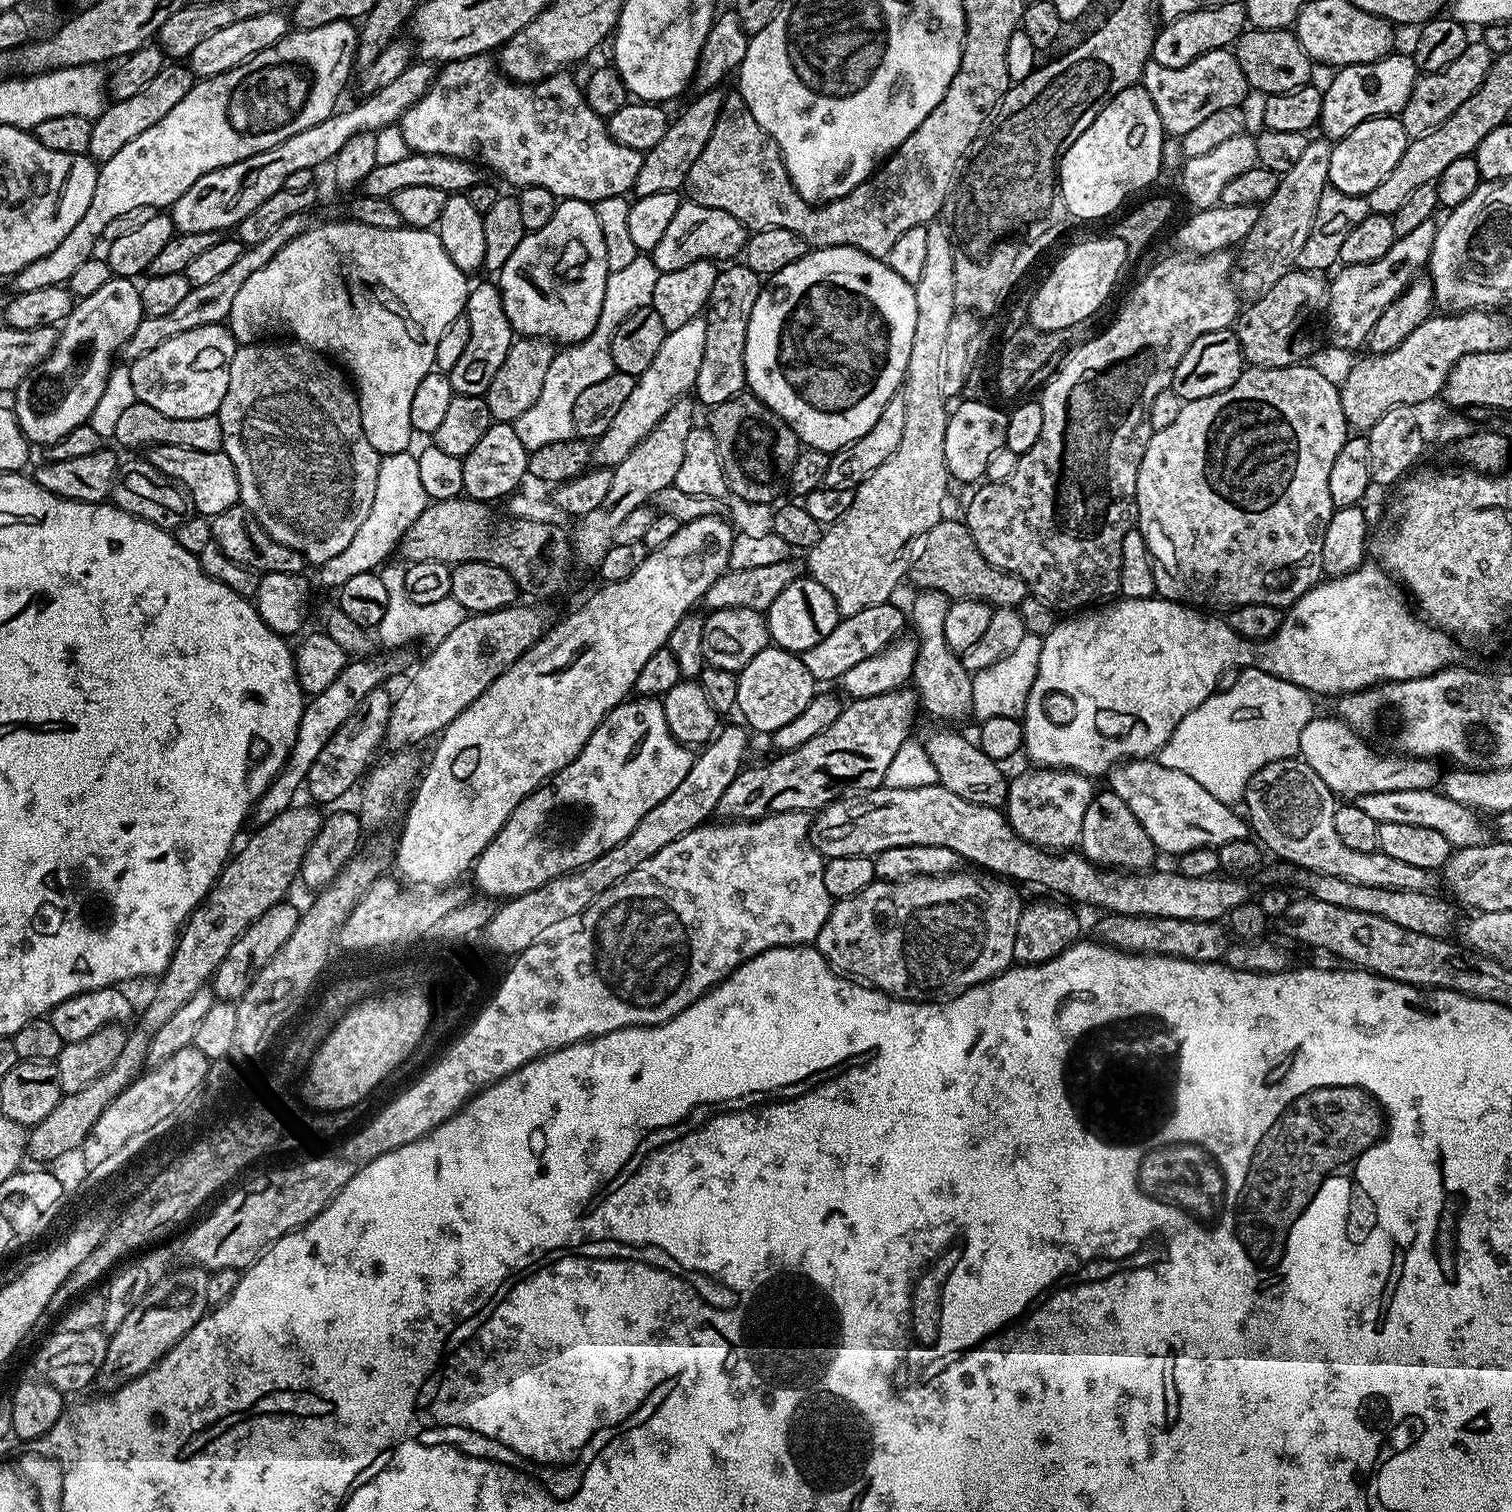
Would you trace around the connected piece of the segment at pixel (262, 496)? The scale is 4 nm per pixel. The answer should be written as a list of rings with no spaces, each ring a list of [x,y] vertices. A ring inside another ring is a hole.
[[[257,342],[237,347],[234,358],[230,362],[230,386],[226,386],[226,398],[222,398],[222,406],[218,413],[222,422],[222,451],[234,462],[234,474],[238,474],[238,490],[240,503],[274,538],[282,542],[282,546],[290,546],[290,550],[298,550],[309,565],[321,566],[346,550],[358,534],[362,522],[366,522],[366,514],[370,514],[370,505],[374,502],[374,486],[378,482],[378,466],[380,453],[370,446],[370,438],[362,430],[360,417],[360,402],[350,383],[349,377],[331,359],[321,353],[312,351],[304,344],[287,342],[288,344],[268,344],[272,342]]]

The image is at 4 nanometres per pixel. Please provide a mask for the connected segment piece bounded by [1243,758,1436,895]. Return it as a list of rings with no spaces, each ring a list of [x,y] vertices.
[[[1301,759],[1279,760],[1256,771],[1247,784],[1243,803],[1251,831],[1279,861],[1340,877],[1352,884],[1435,893],[1435,873],[1431,869],[1409,866],[1379,850],[1358,851],[1346,846],[1334,826],[1336,794]]]

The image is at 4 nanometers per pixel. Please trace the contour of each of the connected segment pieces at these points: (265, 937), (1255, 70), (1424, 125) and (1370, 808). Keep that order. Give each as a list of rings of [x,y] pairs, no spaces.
[[[281,902],[270,906],[230,947],[229,953],[222,959],[210,981],[210,987],[215,992],[217,1000],[239,1002],[242,994],[246,994],[254,978],[266,966],[266,962],[270,962],[270,958],[274,958],[274,954],[278,954],[278,950],[286,946],[290,934],[294,934],[294,926],[298,926],[301,914],[299,907],[295,908],[294,905],[288,903]]]
[[[1252,28],[1240,33],[1234,45],[1234,55],[1242,74],[1246,74],[1249,89],[1277,96],[1283,92],[1298,92],[1313,79],[1314,62],[1302,50],[1295,31],[1288,28]]]
[[[1469,42],[1466,50],[1458,54],[1451,68],[1421,75],[1406,106],[1398,113],[1398,119],[1402,122],[1406,134],[1410,138],[1425,136],[1427,132],[1442,126],[1442,122],[1446,122],[1446,118],[1450,118],[1450,114],[1454,114],[1454,110],[1458,110],[1458,106],[1462,106],[1462,102],[1466,102],[1466,98],[1470,98],[1470,94],[1474,94],[1478,86],[1482,86],[1486,74],[1492,69],[1493,59],[1494,54],[1483,42]]]
[[[1431,788],[1366,794],[1355,797],[1354,804],[1360,807],[1363,813],[1370,814],[1378,825],[1386,822],[1404,822],[1406,826],[1424,826],[1426,830],[1438,830],[1438,834],[1443,834],[1453,849],[1478,846],[1489,839],[1483,822],[1479,820],[1481,817],[1473,809],[1450,802],[1442,792]]]

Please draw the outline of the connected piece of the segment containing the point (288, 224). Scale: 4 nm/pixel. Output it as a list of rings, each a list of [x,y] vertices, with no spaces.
[[[306,211],[286,218],[274,229],[274,234],[270,234],[270,238],[265,238],[264,241],[245,248],[242,254],[238,254],[238,259],[219,278],[213,278],[211,282],[206,282],[206,286],[189,288],[186,298],[182,298],[182,303],[175,310],[157,316],[145,316],[142,322],[138,322],[138,330],[134,330],[134,334],[130,334],[130,338],[124,344],[122,356],[125,356],[125,361],[131,362],[142,358],[142,354],[150,354],[150,350],[155,350],[157,346],[162,346],[162,342],[166,342],[178,334],[186,334],[186,330],[198,330],[198,326],[224,324],[230,314],[230,306],[234,306],[234,298],[238,295],[238,290],[242,290],[243,284],[256,271],[262,270],[266,266],[266,262],[270,262],[270,258],[274,258],[274,254],[286,242],[290,242],[307,228],[313,227],[312,215],[311,211]]]

